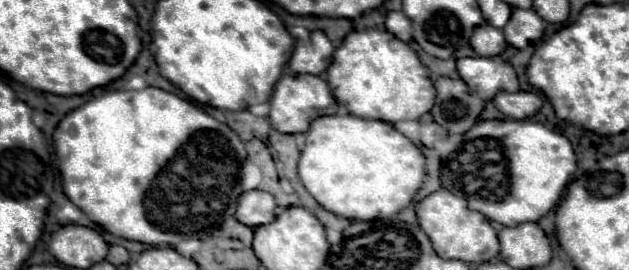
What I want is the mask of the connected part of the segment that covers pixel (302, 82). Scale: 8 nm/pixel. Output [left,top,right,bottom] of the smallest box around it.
[269,74,337,134]

